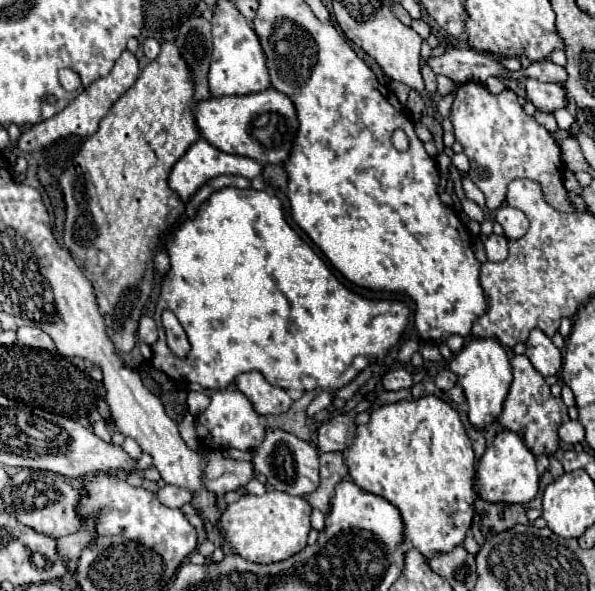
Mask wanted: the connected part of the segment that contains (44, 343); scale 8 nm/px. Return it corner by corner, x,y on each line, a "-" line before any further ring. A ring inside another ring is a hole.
19,327
17,329
17,345
25,345
31,349
55,351
51,337
45,331
41,331
39,327

